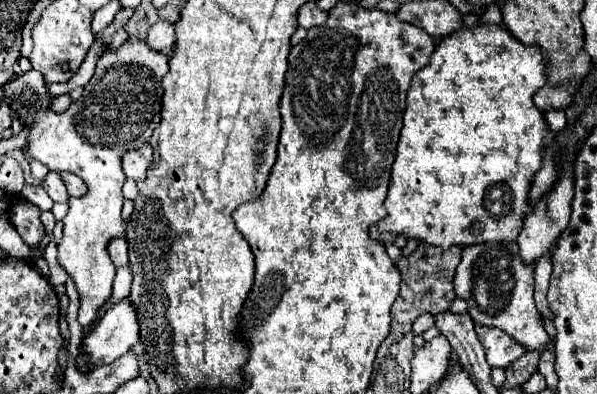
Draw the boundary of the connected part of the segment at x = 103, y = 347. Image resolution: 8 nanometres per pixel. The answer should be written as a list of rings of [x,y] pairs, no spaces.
[[[128,299],[112,305],[100,319],[98,327],[84,337],[82,353],[92,367],[108,365],[120,359],[138,343],[136,311]]]

